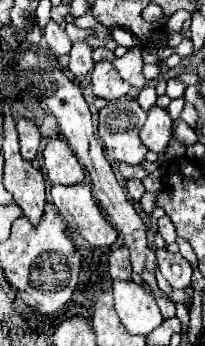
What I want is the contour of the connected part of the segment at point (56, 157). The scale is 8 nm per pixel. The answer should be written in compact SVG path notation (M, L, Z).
M49 139L43 149L43 165L49 181L55 185L75 185L85 181L83 167L63 139Z

